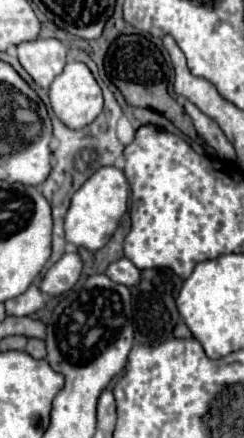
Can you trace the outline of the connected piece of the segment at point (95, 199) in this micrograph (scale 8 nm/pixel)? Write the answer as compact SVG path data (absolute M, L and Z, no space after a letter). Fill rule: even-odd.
M103 166L99 168L73 196L69 210L65 214L65 238L67 242L81 246L85 250L99 250L103 248L115 228L119 226L119 220L127 212L127 198L129 198L129 182L125 174L115 166Z

